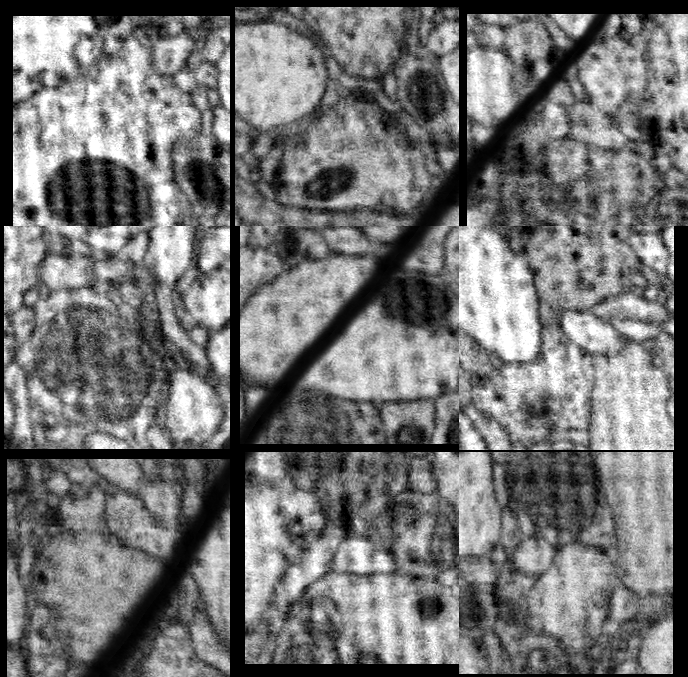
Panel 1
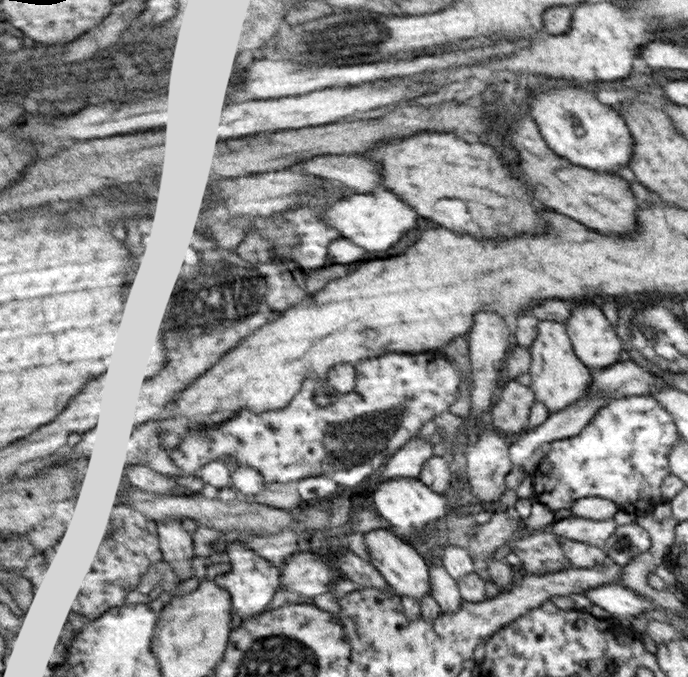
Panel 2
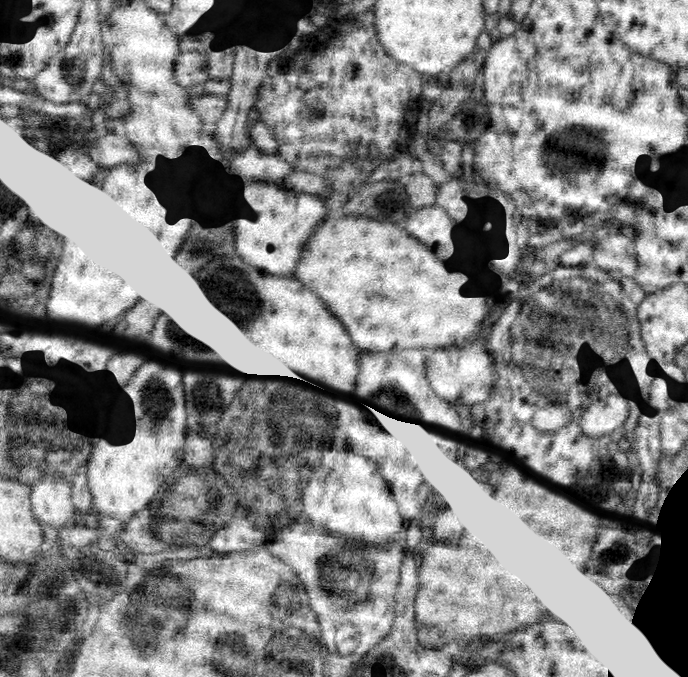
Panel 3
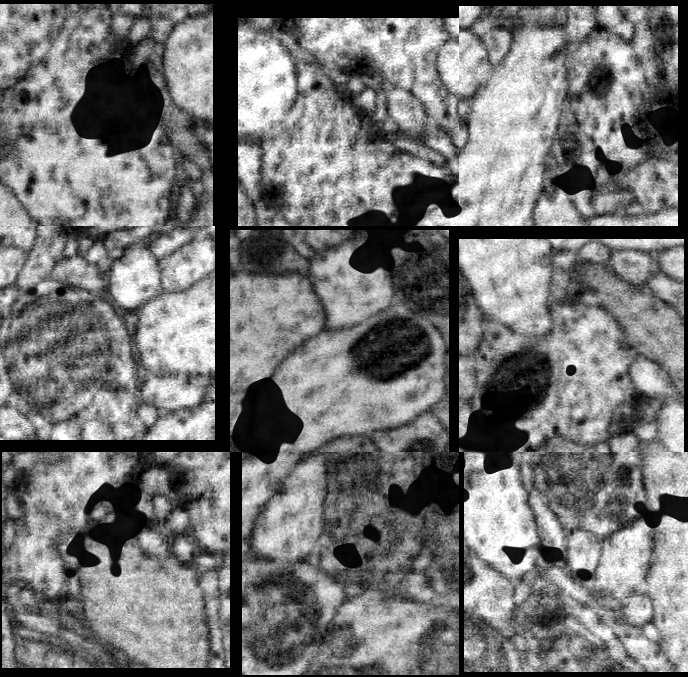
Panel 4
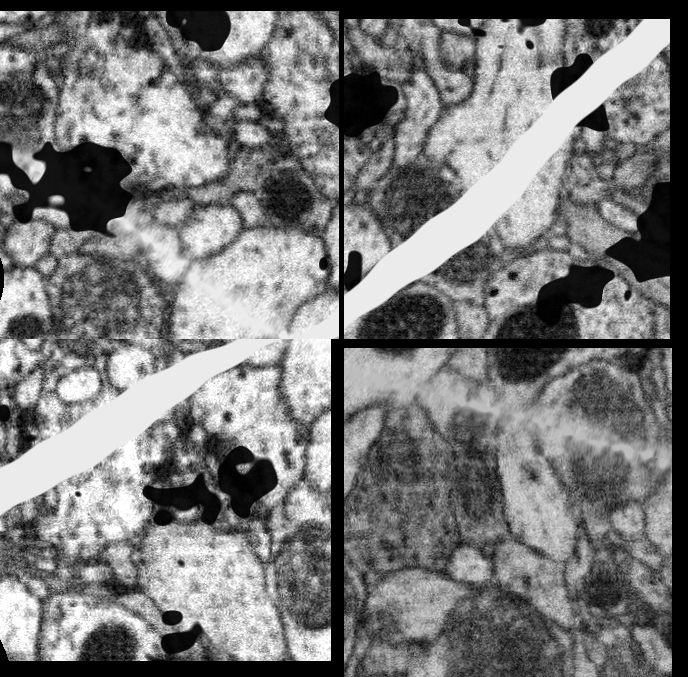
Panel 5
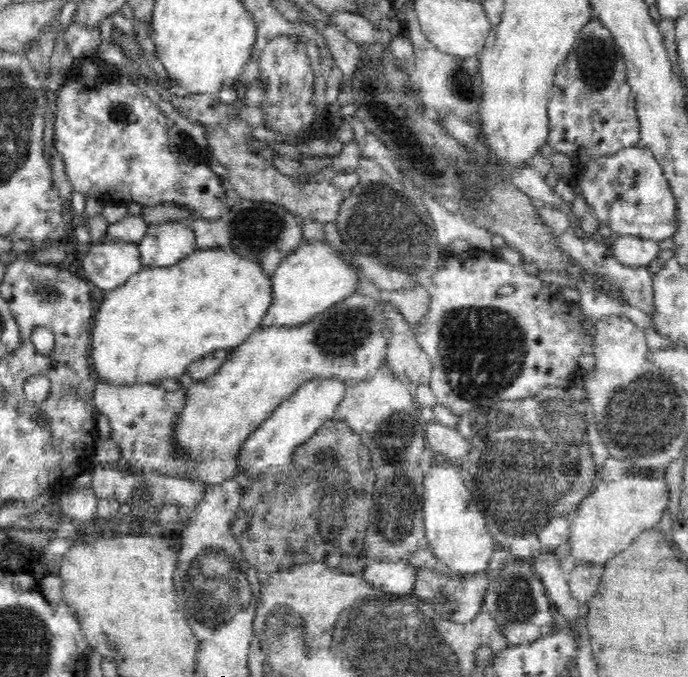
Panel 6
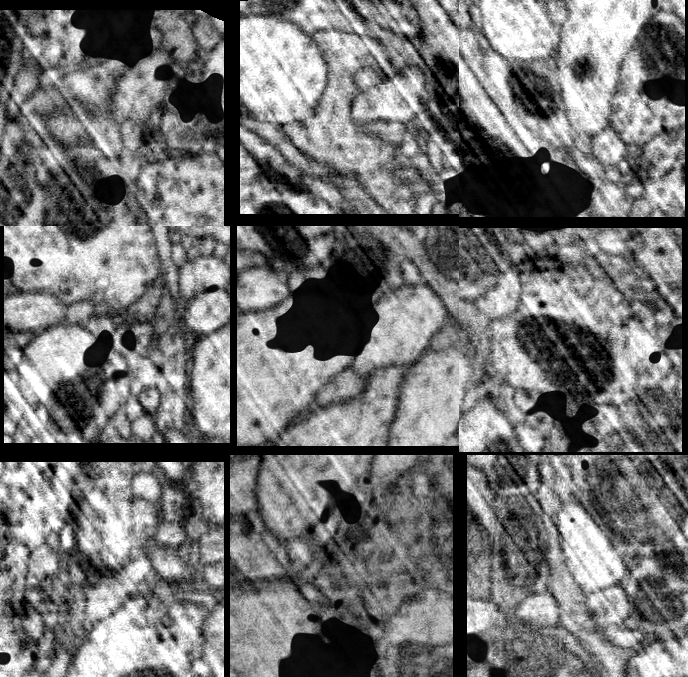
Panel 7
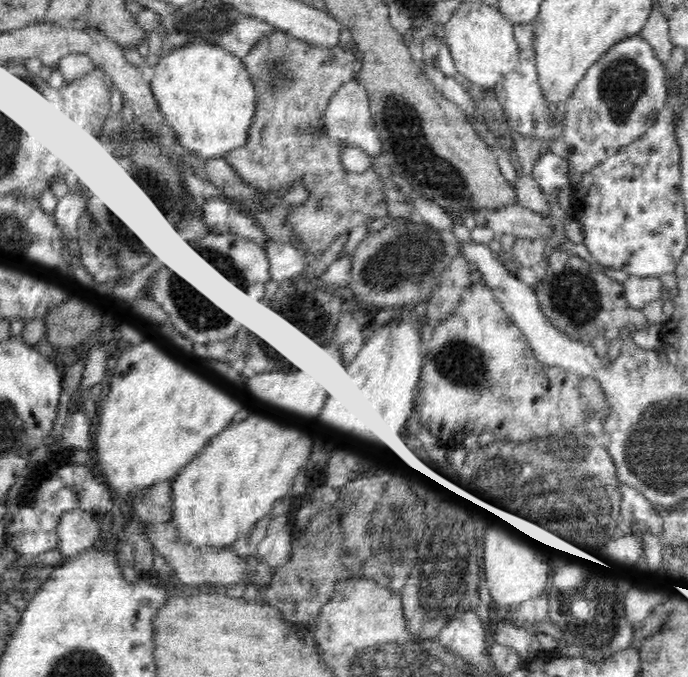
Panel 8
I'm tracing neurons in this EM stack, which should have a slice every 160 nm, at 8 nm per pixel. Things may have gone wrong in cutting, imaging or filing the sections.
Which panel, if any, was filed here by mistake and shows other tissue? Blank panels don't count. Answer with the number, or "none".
2

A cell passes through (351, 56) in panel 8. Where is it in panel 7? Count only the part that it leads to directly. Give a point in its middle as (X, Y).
(330, 138)

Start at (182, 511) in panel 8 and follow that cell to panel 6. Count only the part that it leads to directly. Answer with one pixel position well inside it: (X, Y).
(349, 343)

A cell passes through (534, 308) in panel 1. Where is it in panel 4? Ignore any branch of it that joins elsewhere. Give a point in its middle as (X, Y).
(482, 199)

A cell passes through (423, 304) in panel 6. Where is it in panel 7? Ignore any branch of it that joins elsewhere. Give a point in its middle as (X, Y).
(501, 303)

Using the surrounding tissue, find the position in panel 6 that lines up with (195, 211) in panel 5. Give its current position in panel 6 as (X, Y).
(160, 218)

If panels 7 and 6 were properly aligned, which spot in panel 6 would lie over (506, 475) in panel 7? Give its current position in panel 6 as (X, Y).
(385, 457)

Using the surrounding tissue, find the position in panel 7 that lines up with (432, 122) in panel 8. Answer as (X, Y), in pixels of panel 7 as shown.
(476, 103)

